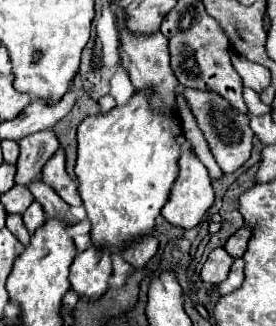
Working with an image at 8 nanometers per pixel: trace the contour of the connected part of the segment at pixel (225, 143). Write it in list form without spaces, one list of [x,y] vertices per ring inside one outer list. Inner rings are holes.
[[[185,89],[185,99],[191,105],[191,111],[211,147],[211,153],[215,157],[215,161],[219,163],[219,167],[223,169],[223,173],[233,173],[237,171],[251,155],[251,141],[253,141],[253,131],[249,127],[249,117],[245,117],[243,113],[239,113],[237,109],[233,109],[223,97],[219,97],[217,93],[207,93],[207,91],[195,91],[195,89]]]

